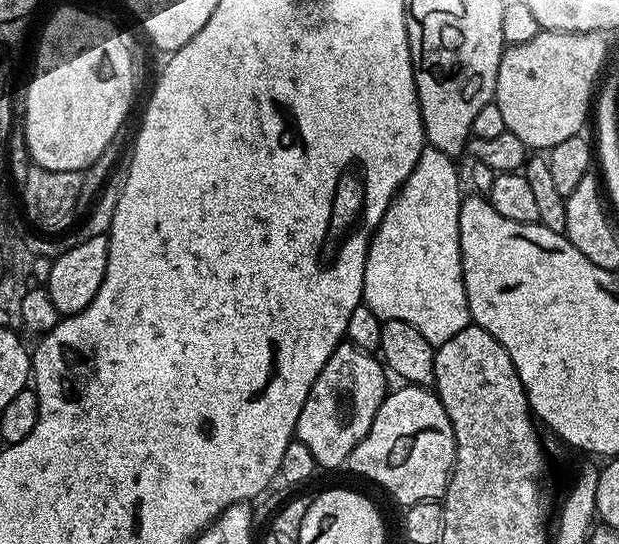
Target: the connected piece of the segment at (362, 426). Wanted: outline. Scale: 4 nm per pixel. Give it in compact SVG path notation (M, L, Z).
M346 340L340 342L329 360L325 360L325 368L321 368L317 380L313 380L313 388L309 388L309 396L295 425L295 438L305 444L309 452L313 452L316 467L323 469L324 466L327 470L335 470L338 466L348 465L353 448L357 448L357 444L369 432L373 416L377 416L377 408L381 408L389 393L387 378L389 379L389 374L384 363L374 353L357 348Z

